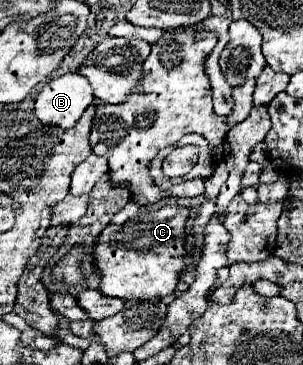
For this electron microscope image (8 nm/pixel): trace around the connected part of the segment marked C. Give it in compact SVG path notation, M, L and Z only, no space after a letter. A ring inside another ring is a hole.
M162 206L156 212L154 210L142 210L138 218L132 218L124 222L122 226L108 224L106 230L98 236L98 242L94 246L94 264L96 272L100 274L98 292L122 300L160 300L174 292L176 282L180 278L180 272L186 268L184 264L184 224L190 216L188 208L178 206Z

